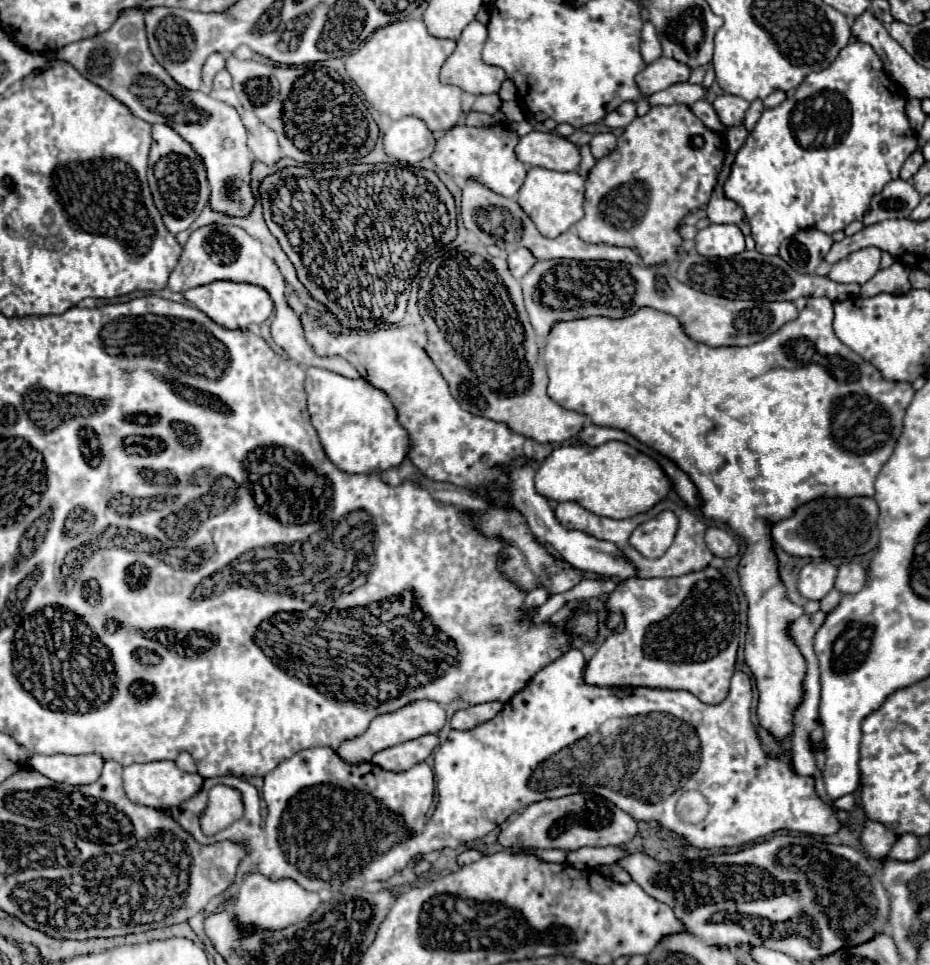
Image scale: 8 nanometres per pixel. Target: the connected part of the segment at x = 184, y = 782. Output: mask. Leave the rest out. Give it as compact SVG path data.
M170 760L148 762L142 764L142 792L132 792L128 798L136 804L164 810L192 798L200 790L202 782L200 774L182 772Z

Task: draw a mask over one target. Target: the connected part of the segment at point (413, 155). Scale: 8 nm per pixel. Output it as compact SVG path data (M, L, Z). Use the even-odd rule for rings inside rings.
M406 116L392 122L384 134L384 150L388 156L396 158L402 164L416 166L420 160L430 158L436 140L428 126L416 116Z

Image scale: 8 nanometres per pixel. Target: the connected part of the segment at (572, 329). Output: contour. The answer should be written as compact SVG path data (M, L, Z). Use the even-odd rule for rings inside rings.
M808 298L808 304L798 312L798 318L792 320L792 322L786 322L786 326L776 330L772 336L768 336L768 338L764 338L756 344L744 346L744 348L712 348L712 346L706 346L706 344L700 344L700 342L692 342L682 332L680 322L674 316L652 310L652 308L640 308L630 318L622 318L622 320L610 320L610 318L594 316L594 318L558 322L558 324L554 324L554 328L548 336L548 344L542 352L542 358L544 358L546 368L548 368L548 378L550 378L548 396L554 402L558 402L566 410L586 414L592 424L626 430L634 438L638 438L642 444L646 444L648 448L670 458L696 484L702 514L710 520L728 524L738 536L744 538L746 552L742 554L742 560L740 560L740 566L738 566L740 586L742 586L742 592L748 600L748 630L746 630L744 658L746 658L748 668L754 674L756 688L758 688L758 708L756 708L758 722L778 742L782 742L794 730L794 710L804 700L802 682L804 682L804 674L806 674L806 662L804 662L804 656L800 654L798 646L792 642L792 634L790 634L790 624L796 618L800 618L804 614L804 610L788 600L786 586L784 586L784 582L780 580L780 574L778 574L778 558L776 558L776 552L774 552L774 542L772 542L770 530L776 522L790 518L796 512L796 506L802 506L804 502L810 502L812 498L874 496L876 474L880 472L884 462L888 462L888 458L892 456L892 450L898 442L898 434L900 434L898 432L898 416L900 416L900 430L902 430L904 410L910 406L910 402L914 398L914 388L912 388L910 382L892 382L892 380L882 378L882 374L868 360L860 358L846 344L838 342L838 338L832 330L832 318L834 318L834 312L832 312L832 302L828 298Z

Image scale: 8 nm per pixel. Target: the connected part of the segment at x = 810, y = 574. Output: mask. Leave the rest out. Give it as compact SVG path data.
M828 560L806 564L798 580L800 594L808 600L822 600L834 588L836 572L838 568Z

